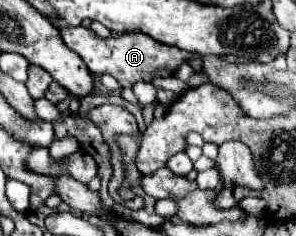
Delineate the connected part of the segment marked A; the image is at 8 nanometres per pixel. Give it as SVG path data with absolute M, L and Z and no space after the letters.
M63 27L61 37L69 49L79 53L93 75L113 75L121 87L129 87L137 81L151 81L153 77L167 77L189 57L179 47L167 47L149 35L143 33L127 33L127 35L113 35L107 39L97 37L89 27Z

